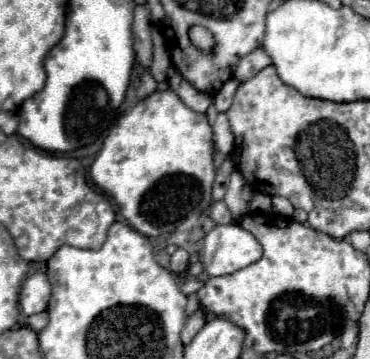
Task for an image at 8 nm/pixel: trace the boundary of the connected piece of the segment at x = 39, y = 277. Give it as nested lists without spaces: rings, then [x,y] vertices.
[[[42,270],[30,274],[20,290],[20,308],[26,316],[44,312],[48,308],[48,300],[52,294],[52,286]]]

